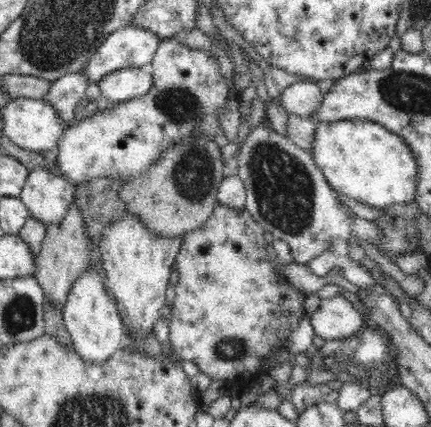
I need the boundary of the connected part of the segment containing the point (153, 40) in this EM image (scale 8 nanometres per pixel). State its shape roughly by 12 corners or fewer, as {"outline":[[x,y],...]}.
{"outline":[[135,24],[101,43],[83,72],[98,83],[143,67],[162,38]]}

